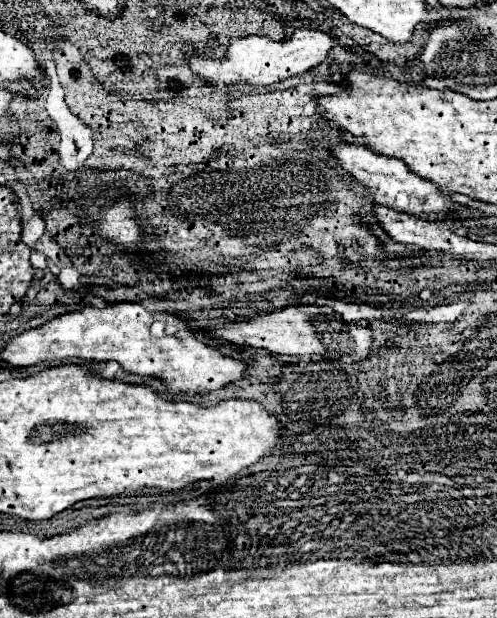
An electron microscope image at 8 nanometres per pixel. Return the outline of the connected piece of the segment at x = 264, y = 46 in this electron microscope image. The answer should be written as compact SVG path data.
M296 29L294 35L288 41L272 41L268 37L258 37L258 35L250 35L250 37L242 37L242 39L232 39L230 47L228 47L228 55L220 61L214 59L198 59L192 57L190 59L190 69L208 83L216 83L216 85L228 85L228 83L252 83L256 87L260 85L270 85L276 81L282 81L286 77L292 75L302 75L304 71L316 67L330 51L332 47L332 39L316 29Z

